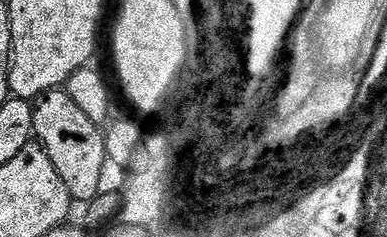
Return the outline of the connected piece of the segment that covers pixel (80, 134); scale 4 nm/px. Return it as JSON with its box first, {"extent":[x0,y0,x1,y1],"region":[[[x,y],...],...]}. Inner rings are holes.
{"extent":[33,90,108,202],"region":[[[65,90],[47,92],[33,105],[34,134],[37,143],[52,158],[52,166],[56,166],[56,174],[64,178],[64,186],[68,186],[71,197],[75,201],[89,202],[98,196],[100,190],[101,171],[108,161],[106,155],[106,138],[103,129],[72,98]]]}

